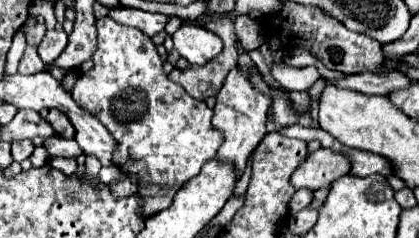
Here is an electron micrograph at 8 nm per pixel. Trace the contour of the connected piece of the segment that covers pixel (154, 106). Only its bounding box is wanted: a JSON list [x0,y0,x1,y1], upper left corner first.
[71,17,223,219]

